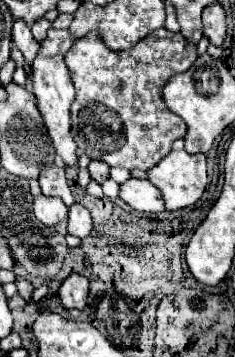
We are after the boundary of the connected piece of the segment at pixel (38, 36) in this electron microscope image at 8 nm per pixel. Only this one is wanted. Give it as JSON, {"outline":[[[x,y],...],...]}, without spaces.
{"outline":[[[39,18],[39,20],[31,26],[31,32],[33,32],[35,40],[41,42],[41,40],[47,36],[47,30],[49,30],[49,28],[51,28],[51,24],[49,24],[45,18]]]}

